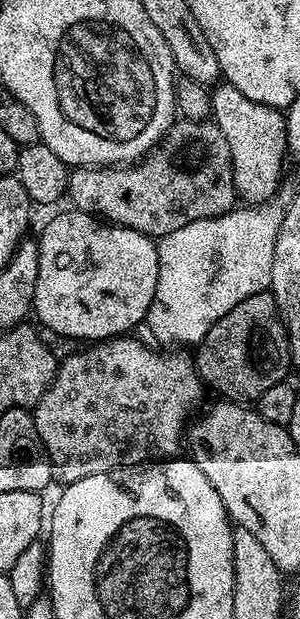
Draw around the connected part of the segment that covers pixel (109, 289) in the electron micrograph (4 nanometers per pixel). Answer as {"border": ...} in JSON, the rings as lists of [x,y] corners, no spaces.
{"border":[[[66,208],[63,214],[58,214],[42,230],[42,235],[37,235],[38,251],[40,252],[40,273],[36,275],[36,292],[34,293],[33,313],[38,313],[39,323],[43,327],[59,333],[60,336],[72,337],[86,344],[93,344],[107,338],[117,338],[131,333],[133,326],[141,327],[146,320],[146,313],[152,304],[152,296],[156,292],[156,280],[158,279],[158,247],[155,239],[147,234],[136,232],[132,228],[115,226],[103,219],[94,217],[93,214],[84,214],[80,210]]]}

